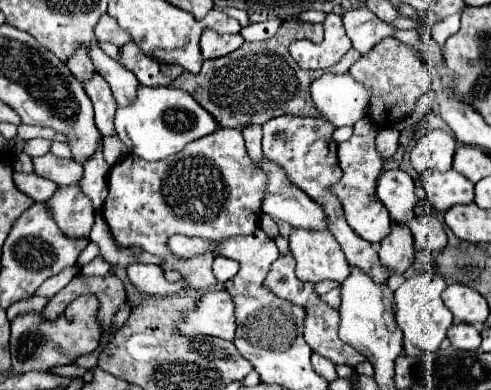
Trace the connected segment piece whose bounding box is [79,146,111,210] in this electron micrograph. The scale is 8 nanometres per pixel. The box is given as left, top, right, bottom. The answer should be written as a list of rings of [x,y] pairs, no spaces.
[[[97,148],[97,154],[93,158],[89,158],[85,164],[85,178],[81,180],[81,188],[85,194],[89,194],[93,208],[99,210],[105,202],[107,196],[107,176],[109,176],[109,164],[103,158],[103,148]]]

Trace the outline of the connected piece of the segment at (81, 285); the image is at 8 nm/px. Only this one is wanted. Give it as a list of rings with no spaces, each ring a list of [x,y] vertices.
[[[77,274],[63,290],[59,290],[49,304],[43,310],[43,316],[47,320],[55,320],[59,314],[63,314],[63,310],[77,298],[83,294],[95,294],[101,302],[97,318],[103,326],[103,332],[109,328],[117,308],[123,304],[125,300],[125,286],[123,282],[115,276],[115,274],[105,274],[105,276],[81,276]]]

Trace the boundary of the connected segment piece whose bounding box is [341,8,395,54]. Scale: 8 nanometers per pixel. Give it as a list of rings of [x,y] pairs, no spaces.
[[[367,8],[349,10],[341,18],[343,18],[343,26],[347,30],[347,36],[351,38],[353,48],[359,54],[367,54],[377,42],[381,42],[383,38],[387,38],[395,32],[387,22],[381,22]]]

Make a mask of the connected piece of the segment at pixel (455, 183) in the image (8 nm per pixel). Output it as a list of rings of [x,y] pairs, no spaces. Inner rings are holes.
[[[427,170],[423,174],[423,188],[427,192],[427,200],[439,212],[445,212],[455,204],[473,202],[473,182],[469,182],[463,174],[455,170],[449,172]]]

